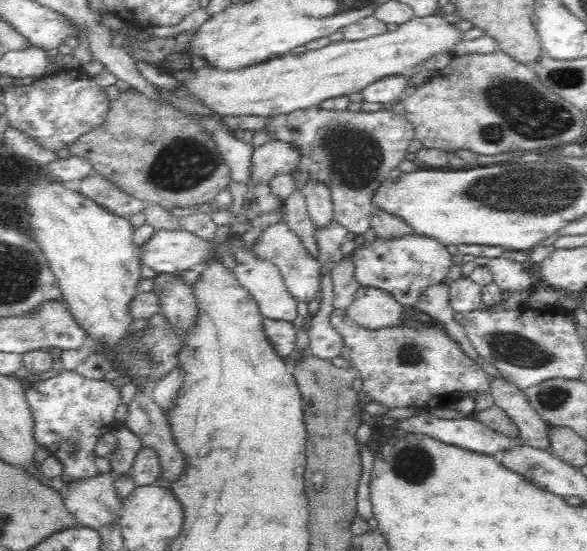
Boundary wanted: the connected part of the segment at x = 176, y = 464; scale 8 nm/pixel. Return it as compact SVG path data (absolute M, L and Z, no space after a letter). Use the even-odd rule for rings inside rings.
M138 391L130 399L124 424L130 429L131 433L134 433L140 439L142 448L150 448L156 452L161 467L161 476L169 482L177 480L184 471L185 459L178 446L176 446L176 442L174 442L169 423L164 416L164 410L158 407L151 396L151 392Z

